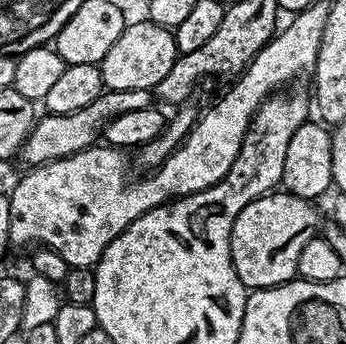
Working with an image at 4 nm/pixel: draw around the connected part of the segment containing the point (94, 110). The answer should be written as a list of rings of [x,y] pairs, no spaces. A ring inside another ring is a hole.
[[[110,89],[98,95],[94,103],[82,107],[82,111],[73,113],[48,113],[41,116],[24,140],[18,157],[25,161],[25,166],[46,165],[49,161],[57,161],[63,157],[74,155],[83,149],[90,149],[97,144],[104,128],[118,115],[126,115],[126,111],[142,111],[153,104],[154,97],[147,89],[138,91],[118,91]]]

